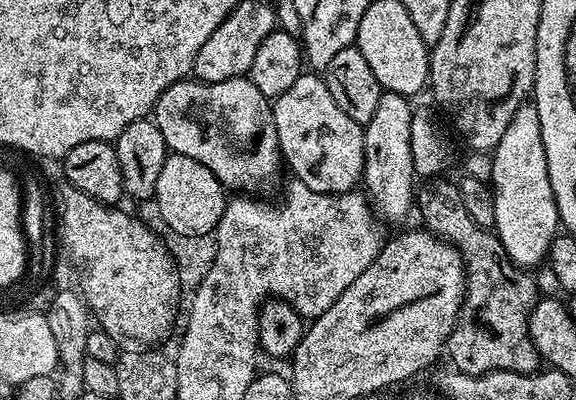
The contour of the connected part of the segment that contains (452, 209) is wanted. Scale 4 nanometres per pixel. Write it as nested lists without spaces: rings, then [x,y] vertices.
[[[431,178],[427,184],[418,189],[417,192],[417,216],[423,219],[422,227],[433,233],[434,236],[441,236],[448,244],[459,251],[463,259],[463,275],[465,283],[463,286],[463,306],[459,310],[459,317],[455,328],[449,334],[446,355],[451,355],[451,360],[458,371],[467,376],[480,376],[486,372],[497,370],[509,370],[510,372],[538,372],[541,368],[541,361],[533,342],[527,333],[527,319],[533,310],[537,299],[535,281],[530,271],[518,268],[505,254],[505,246],[501,246],[498,236],[494,231],[486,228],[478,228],[469,218],[465,206],[461,202],[461,190],[458,183],[448,178]]]

